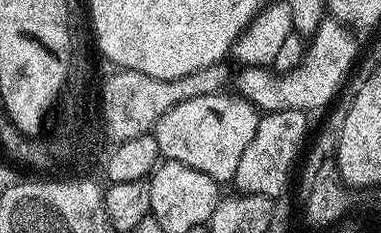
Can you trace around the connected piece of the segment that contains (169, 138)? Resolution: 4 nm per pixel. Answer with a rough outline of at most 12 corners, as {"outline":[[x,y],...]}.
{"outline":[[195,96],[152,131],[167,162],[219,184],[236,176],[242,142],[216,120],[220,100]]}

